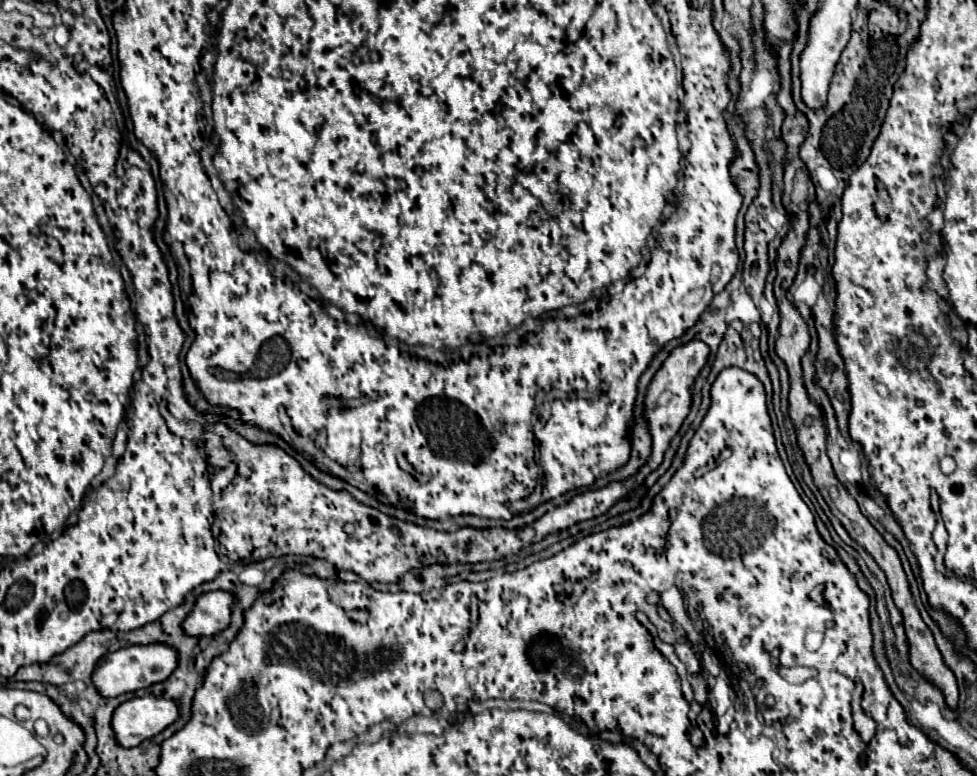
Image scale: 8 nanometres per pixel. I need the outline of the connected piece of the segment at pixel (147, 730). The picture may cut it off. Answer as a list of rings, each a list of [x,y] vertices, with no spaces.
[[[156,695],[132,697],[116,707],[112,713],[112,733],[122,747],[138,747],[144,739],[150,739],[164,731],[178,719],[176,701],[168,701]]]

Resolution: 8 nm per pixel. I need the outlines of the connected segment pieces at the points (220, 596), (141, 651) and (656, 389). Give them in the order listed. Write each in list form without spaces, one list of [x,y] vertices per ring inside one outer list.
[[[208,591],[196,599],[192,613],[184,619],[184,633],[190,637],[208,637],[224,631],[230,623],[234,595],[226,591]]]
[[[156,643],[156,645],[128,645],[114,653],[106,653],[98,661],[98,665],[92,673],[92,683],[102,697],[118,697],[124,693],[134,693],[138,689],[146,689],[154,683],[168,679],[170,673],[176,669],[176,665],[178,665],[178,653],[168,645],[160,645],[160,643]]]
[[[692,339],[676,349],[672,349],[672,353],[664,359],[662,367],[656,371],[654,379],[650,381],[648,389],[646,389],[646,395],[644,395],[644,417],[648,419],[648,431],[650,431],[650,437],[652,437],[652,455],[648,459],[648,463],[644,463],[632,485],[642,485],[644,479],[662,463],[662,455],[670,443],[670,439],[678,433],[682,421],[686,419],[688,411],[690,411],[690,403],[692,403],[692,383],[694,379],[698,377],[700,369],[706,365],[706,359],[708,359],[708,345],[702,343],[700,339]]]

